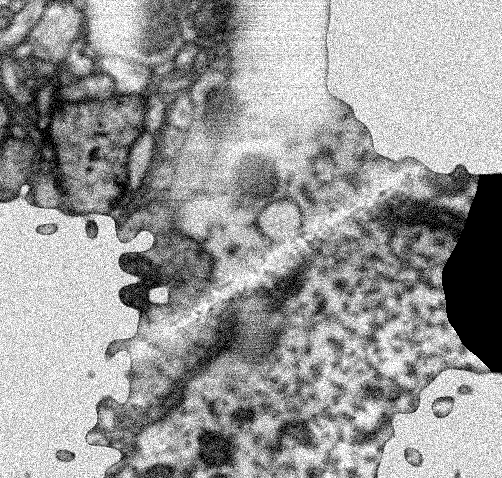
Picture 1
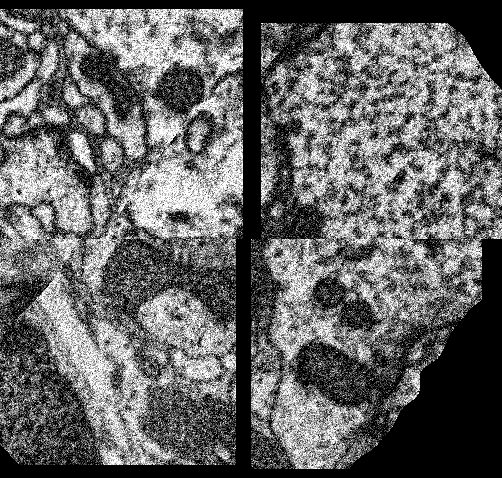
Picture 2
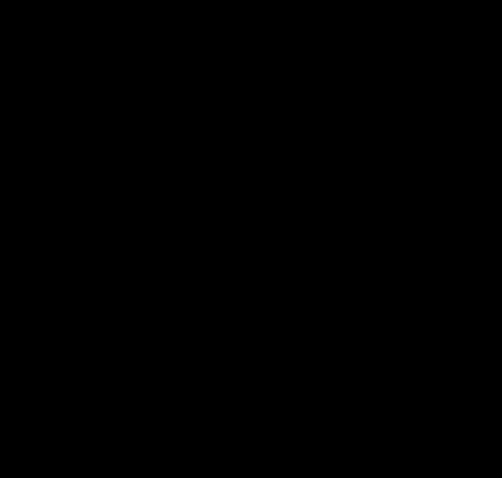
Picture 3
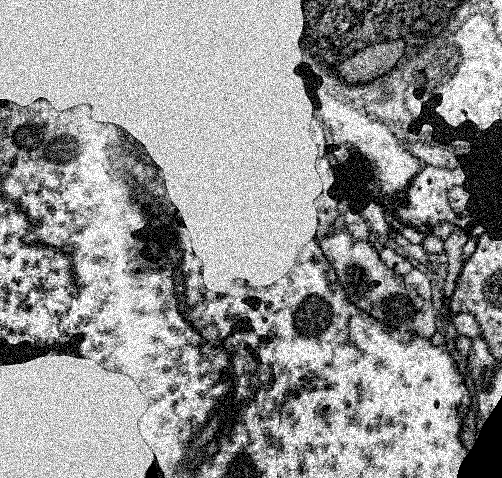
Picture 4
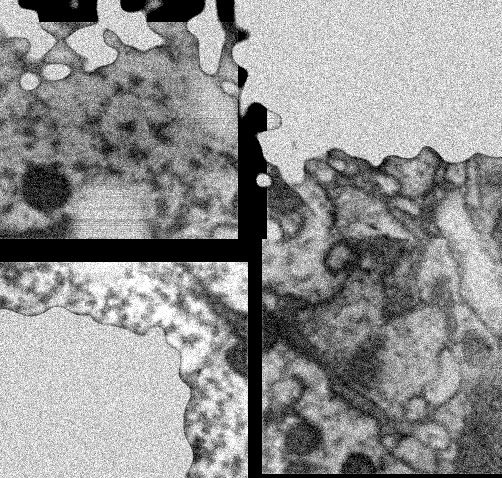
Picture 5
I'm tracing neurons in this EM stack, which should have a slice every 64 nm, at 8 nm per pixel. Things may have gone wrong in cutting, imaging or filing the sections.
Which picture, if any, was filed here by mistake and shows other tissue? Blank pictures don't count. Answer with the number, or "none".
none

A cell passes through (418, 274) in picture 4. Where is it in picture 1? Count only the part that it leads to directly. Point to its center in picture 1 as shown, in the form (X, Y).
(179, 115)

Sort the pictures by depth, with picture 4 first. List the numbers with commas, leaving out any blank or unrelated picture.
4, 2, 5, 1

